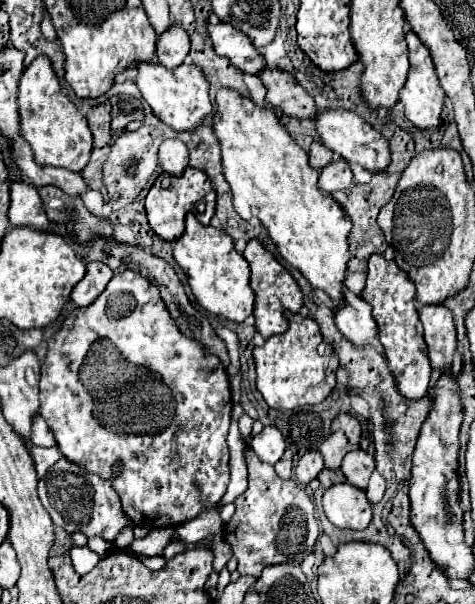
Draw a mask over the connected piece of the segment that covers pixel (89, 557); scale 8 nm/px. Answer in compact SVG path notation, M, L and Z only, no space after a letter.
M74 546L74 548L70 548L68 554L70 554L70 560L72 560L72 564L74 564L74 570L76 570L80 576L88 574L100 561L100 556L96 552L92 552L88 546L82 546L82 548Z

